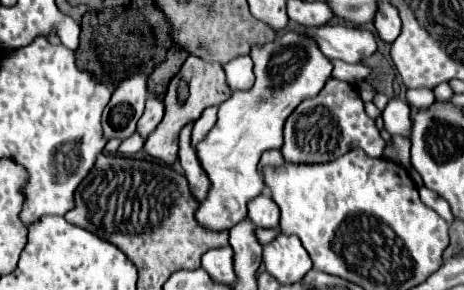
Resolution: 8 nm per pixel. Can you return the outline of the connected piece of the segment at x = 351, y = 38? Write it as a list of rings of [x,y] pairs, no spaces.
[[[326,25],[326,27],[308,29],[308,33],[316,43],[320,43],[322,53],[330,59],[340,59],[346,63],[360,63],[376,51],[374,35],[364,29]]]

